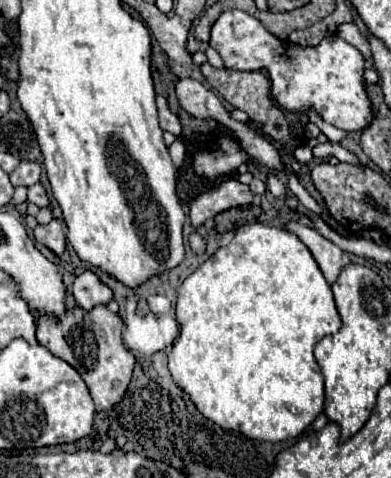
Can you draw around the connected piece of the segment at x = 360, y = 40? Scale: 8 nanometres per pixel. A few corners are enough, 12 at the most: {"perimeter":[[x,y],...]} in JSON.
{"perimeter":[[355,23],[339,25],[337,35],[371,57],[369,41]]}

